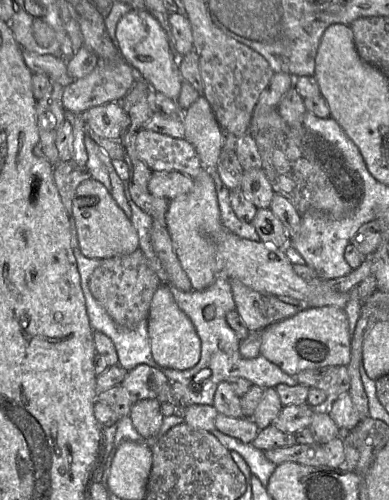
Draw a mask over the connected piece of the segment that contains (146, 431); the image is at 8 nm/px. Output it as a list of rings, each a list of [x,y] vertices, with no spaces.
[[[143,399],[133,403],[128,416],[135,430],[144,438],[155,436],[164,418],[157,399]]]

